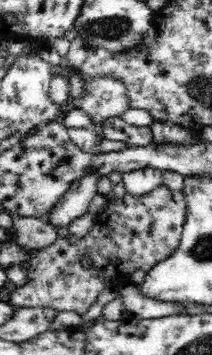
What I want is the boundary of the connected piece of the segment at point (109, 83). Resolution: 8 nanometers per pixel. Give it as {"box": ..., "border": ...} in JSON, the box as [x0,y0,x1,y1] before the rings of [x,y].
{"box":[81,77,128,135],"border":[[[112,77],[91,78],[83,84],[84,100],[81,108],[84,109],[93,120],[99,135],[104,118],[118,117],[120,112],[128,110],[128,96],[124,83]]]}

